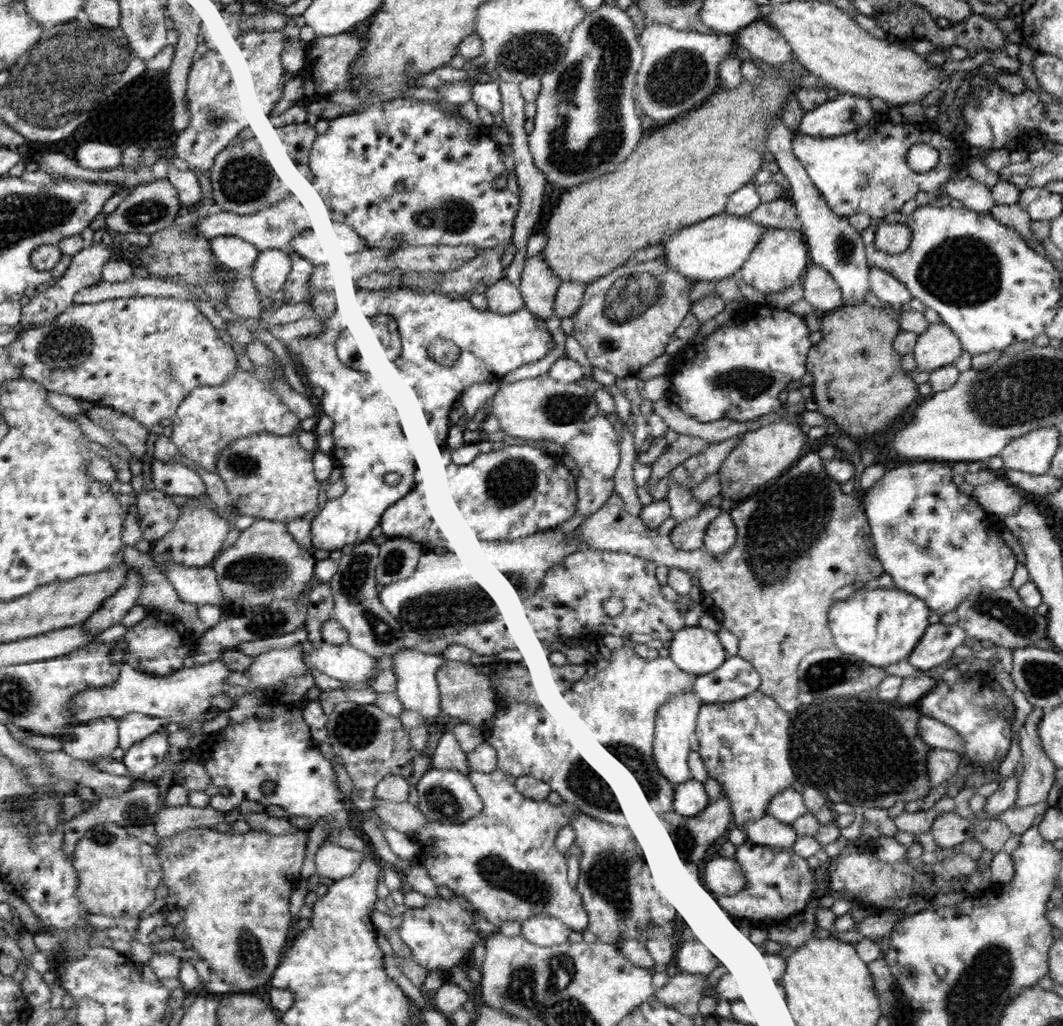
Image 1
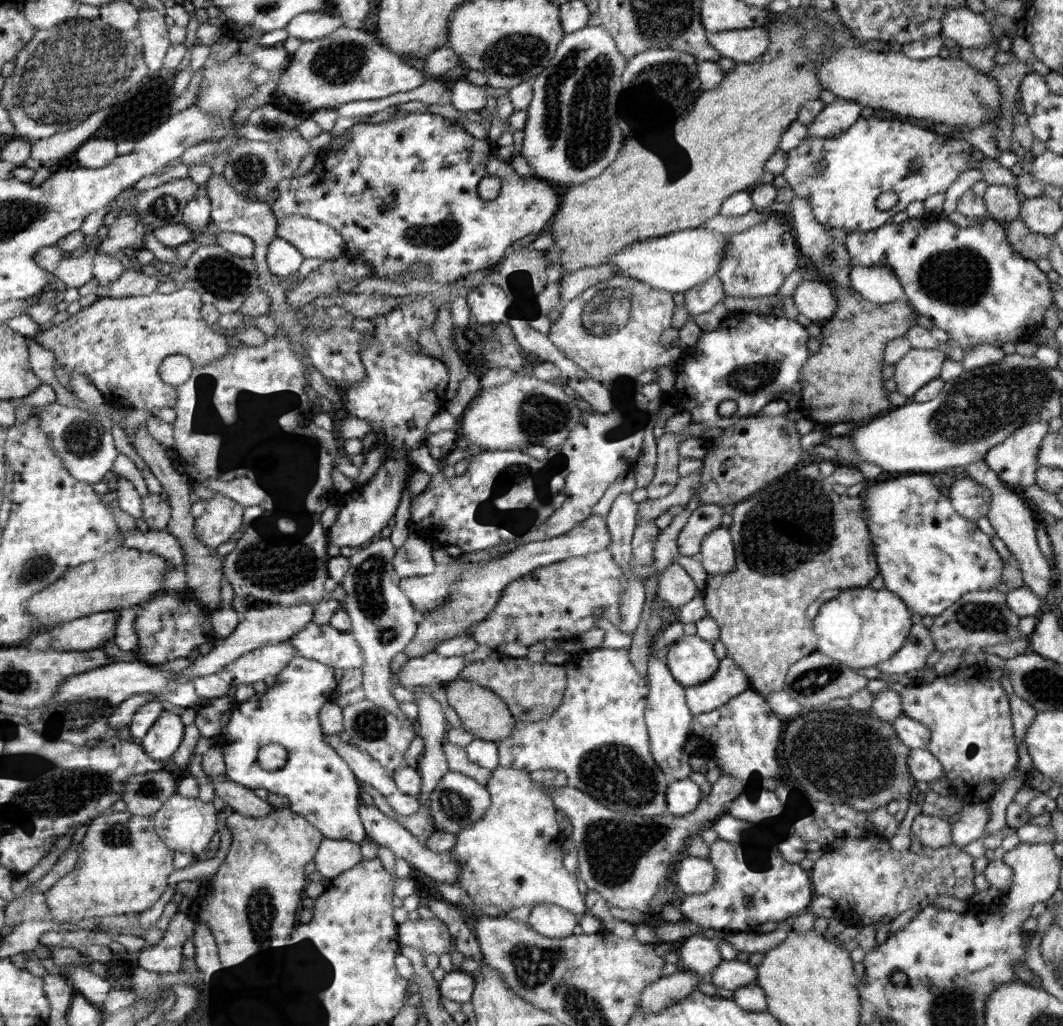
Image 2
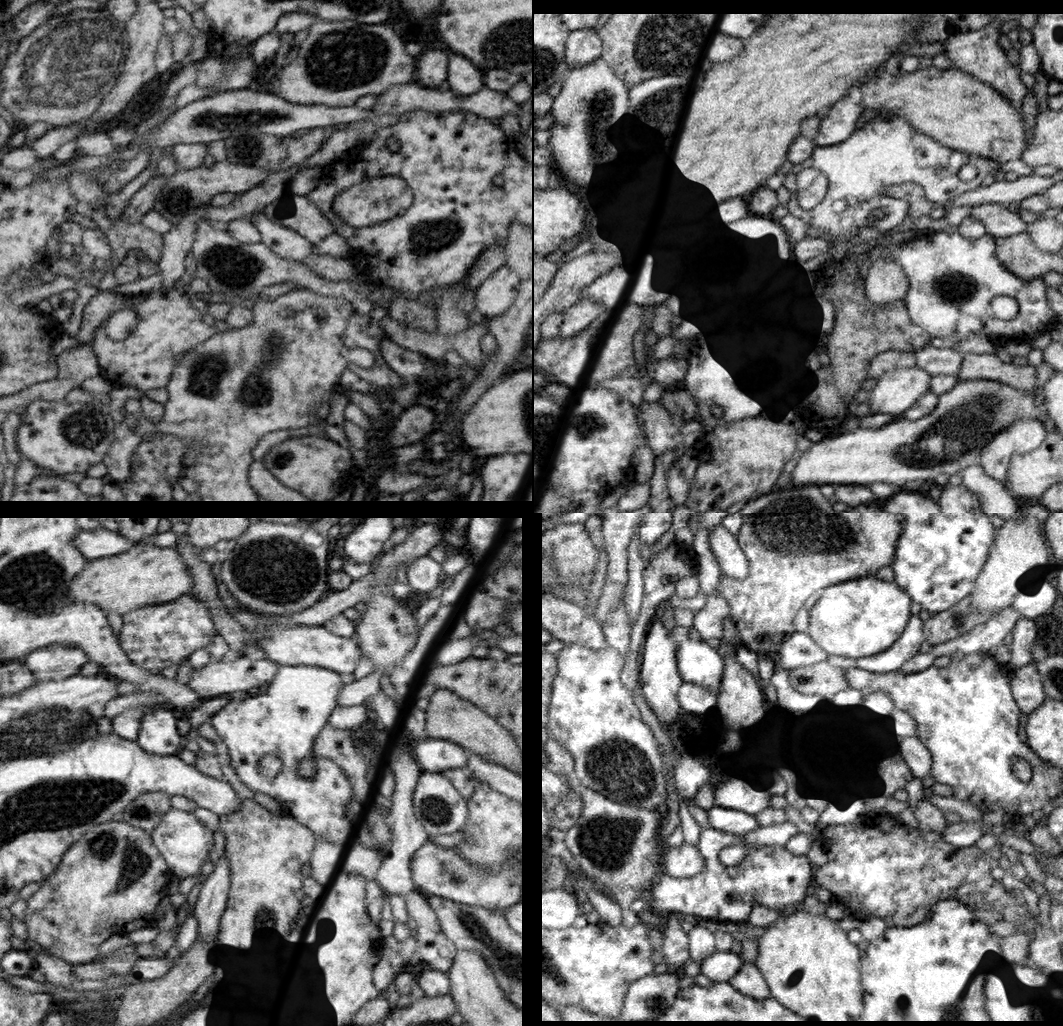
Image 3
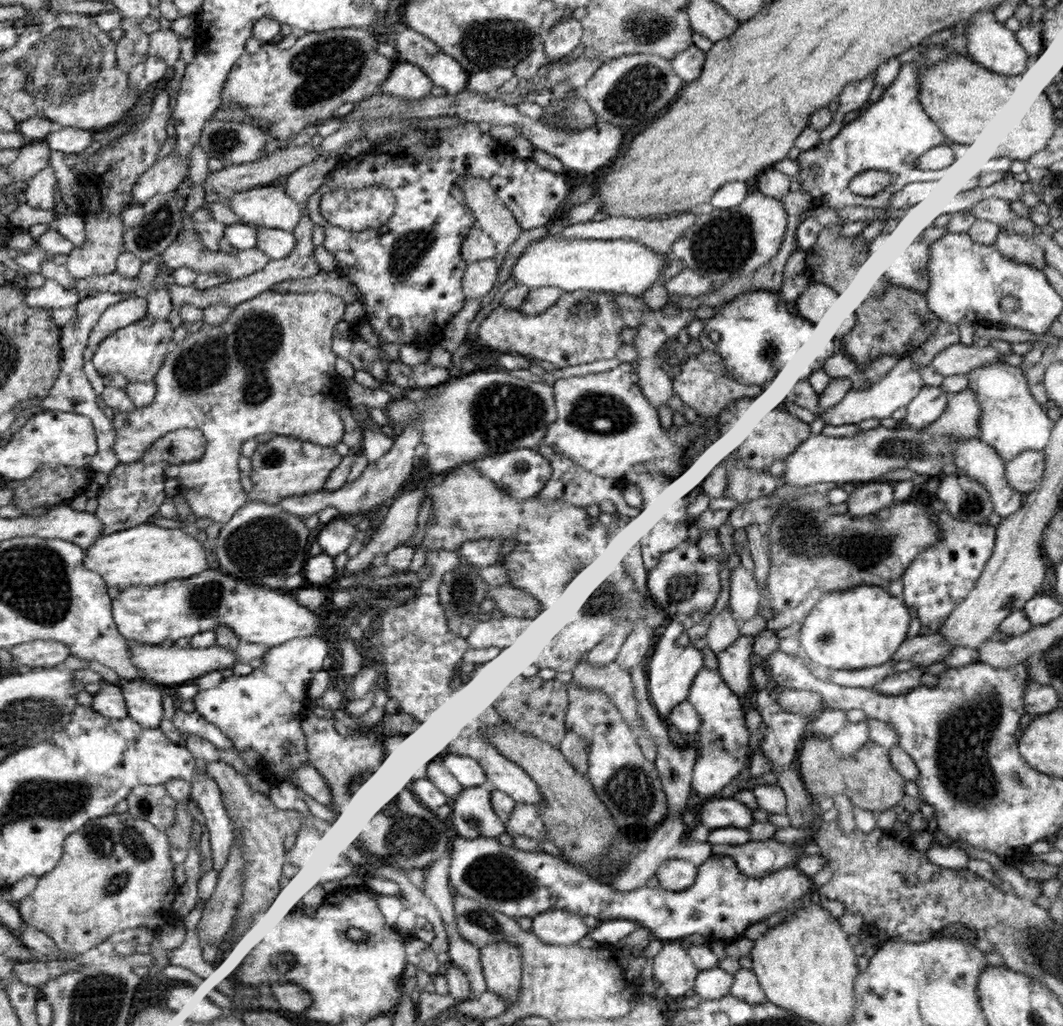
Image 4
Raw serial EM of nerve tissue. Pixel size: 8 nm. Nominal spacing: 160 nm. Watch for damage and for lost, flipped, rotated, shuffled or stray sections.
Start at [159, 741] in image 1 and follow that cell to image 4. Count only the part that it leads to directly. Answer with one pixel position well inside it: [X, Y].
[144, 701]

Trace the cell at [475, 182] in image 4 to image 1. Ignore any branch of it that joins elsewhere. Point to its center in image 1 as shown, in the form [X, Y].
[540, 286]

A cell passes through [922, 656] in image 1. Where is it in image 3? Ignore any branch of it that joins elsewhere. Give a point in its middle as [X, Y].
[908, 646]

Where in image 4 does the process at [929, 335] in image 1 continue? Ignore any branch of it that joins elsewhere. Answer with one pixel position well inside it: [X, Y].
[903, 383]

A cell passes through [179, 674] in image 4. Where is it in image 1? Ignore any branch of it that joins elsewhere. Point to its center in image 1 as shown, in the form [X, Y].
[280, 664]

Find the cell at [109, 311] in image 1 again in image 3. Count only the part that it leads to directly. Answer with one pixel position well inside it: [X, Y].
[169, 327]

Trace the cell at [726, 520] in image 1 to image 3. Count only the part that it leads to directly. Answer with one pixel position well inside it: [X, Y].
[725, 546]

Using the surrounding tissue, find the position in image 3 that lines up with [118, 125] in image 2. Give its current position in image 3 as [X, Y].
[122, 115]

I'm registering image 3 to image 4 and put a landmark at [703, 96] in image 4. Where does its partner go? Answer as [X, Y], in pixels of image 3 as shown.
[697, 109]

